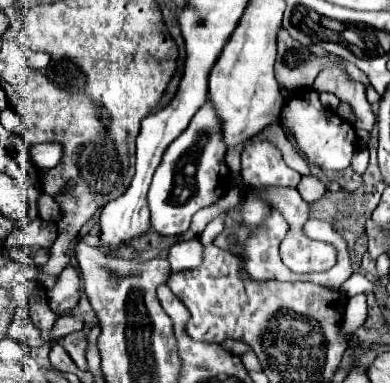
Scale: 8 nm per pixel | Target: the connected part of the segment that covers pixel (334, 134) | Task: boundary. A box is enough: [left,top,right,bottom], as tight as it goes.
[281,89,357,171]

